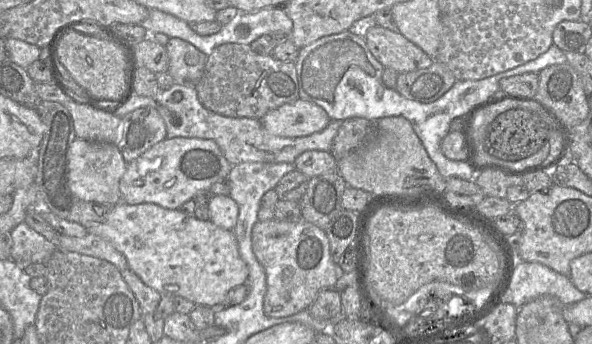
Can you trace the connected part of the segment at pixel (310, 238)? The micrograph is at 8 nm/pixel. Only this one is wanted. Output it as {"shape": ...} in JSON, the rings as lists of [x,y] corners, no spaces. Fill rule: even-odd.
{"shape":[[[258,220],[252,228],[251,242],[253,253],[266,275],[263,311],[269,318],[287,317],[307,310],[321,290],[334,288],[344,274],[332,259],[324,230],[305,220]]]}

